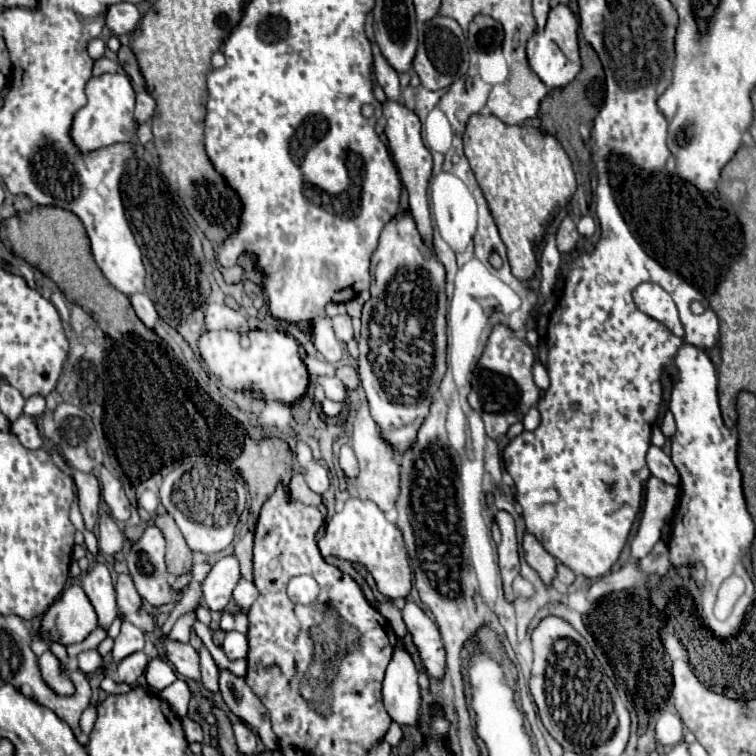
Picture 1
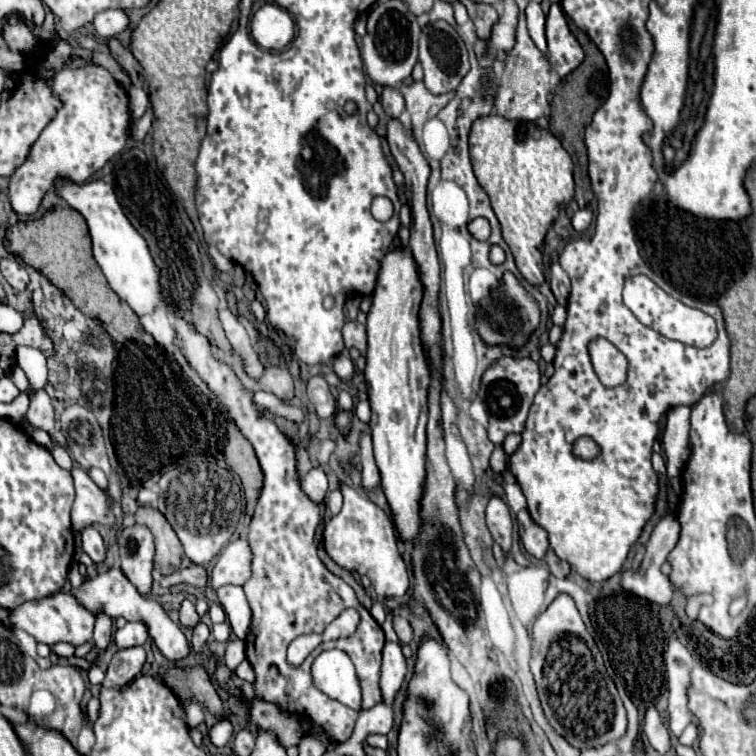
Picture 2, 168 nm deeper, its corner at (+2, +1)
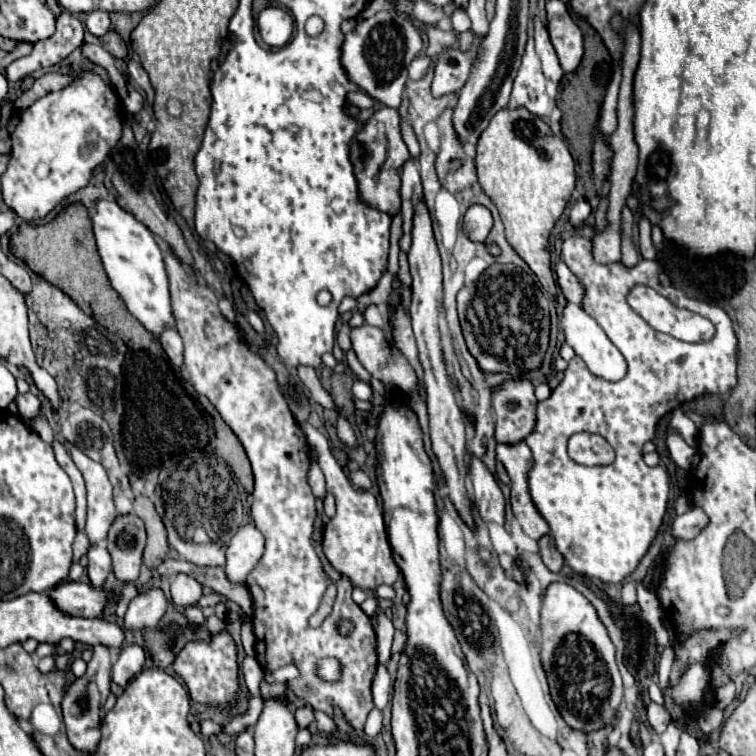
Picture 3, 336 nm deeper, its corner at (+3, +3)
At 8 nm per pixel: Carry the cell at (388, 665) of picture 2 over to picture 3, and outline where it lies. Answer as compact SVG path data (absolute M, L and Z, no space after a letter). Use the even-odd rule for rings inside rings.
M375 611L373 617L377 619L377 653L379 653L379 663L387 663L391 657L391 641L393 641L393 623L383 611Z

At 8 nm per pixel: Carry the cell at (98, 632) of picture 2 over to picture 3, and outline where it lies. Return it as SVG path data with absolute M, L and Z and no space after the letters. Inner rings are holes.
M97 645L97 647L93 647L93 659L87 663L85 675L77 677L73 683L69 683L65 687L65 695L61 701L67 737L69 737L69 743L77 751L89 753L89 755L95 753L99 739L101 739L99 727L105 717L103 705L105 705L105 699L109 693L111 693L111 651L103 645Z

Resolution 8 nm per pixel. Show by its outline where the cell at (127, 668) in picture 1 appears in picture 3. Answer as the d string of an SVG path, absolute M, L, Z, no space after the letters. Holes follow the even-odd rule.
M127 645L119 651L117 661L113 663L113 681L125 687L145 665L145 651L139 645Z

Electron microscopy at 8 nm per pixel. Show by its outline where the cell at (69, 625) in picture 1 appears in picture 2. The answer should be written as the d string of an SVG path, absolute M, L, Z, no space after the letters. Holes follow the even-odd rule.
M60 591L50 597L46 597L40 605L26 601L24 605L16 607L10 613L10 623L26 633L30 633L38 643L54 645L54 643L72 643L72 645L82 645L86 641L92 641L92 629L94 629L94 613L90 613L86 607L78 603L78 599L72 593Z

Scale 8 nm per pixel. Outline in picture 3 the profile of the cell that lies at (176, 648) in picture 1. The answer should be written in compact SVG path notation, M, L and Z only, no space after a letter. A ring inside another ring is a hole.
M67 581L47 591L57 609L71 617L99 617L107 605L107 591L87 583Z

